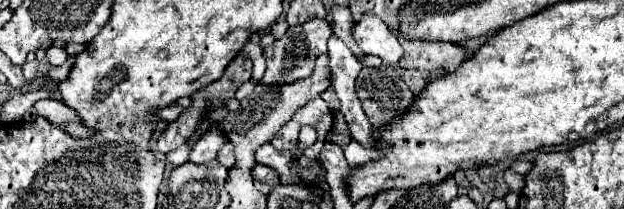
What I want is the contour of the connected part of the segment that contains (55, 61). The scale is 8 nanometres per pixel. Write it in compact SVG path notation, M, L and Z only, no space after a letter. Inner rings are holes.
M50 47L48 51L46 51L46 59L48 59L48 63L50 65L62 65L66 59L68 59L68 53L62 49L62 47Z

